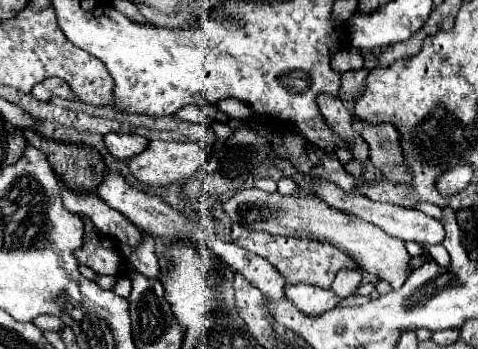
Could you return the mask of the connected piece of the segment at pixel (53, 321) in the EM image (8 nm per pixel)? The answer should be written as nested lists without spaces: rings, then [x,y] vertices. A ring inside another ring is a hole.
[[[42,315],[42,317],[36,317],[34,321],[32,321],[36,327],[40,327],[42,331],[62,331],[64,329],[64,323],[60,321],[60,319],[56,319],[56,317],[46,317],[46,315]]]

